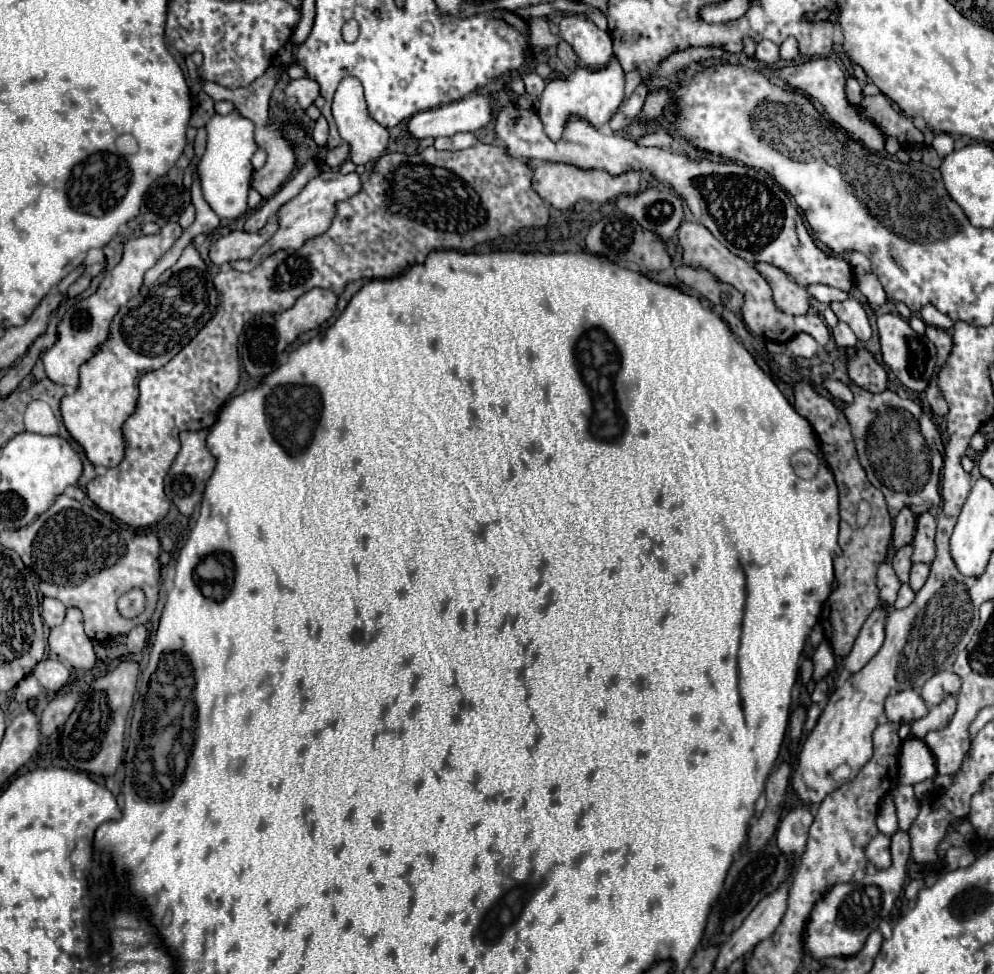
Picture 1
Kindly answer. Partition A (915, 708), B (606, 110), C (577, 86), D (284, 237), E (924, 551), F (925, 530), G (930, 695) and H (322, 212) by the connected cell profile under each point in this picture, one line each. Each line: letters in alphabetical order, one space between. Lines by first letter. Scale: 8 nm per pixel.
A
B C
D H
E F
G

